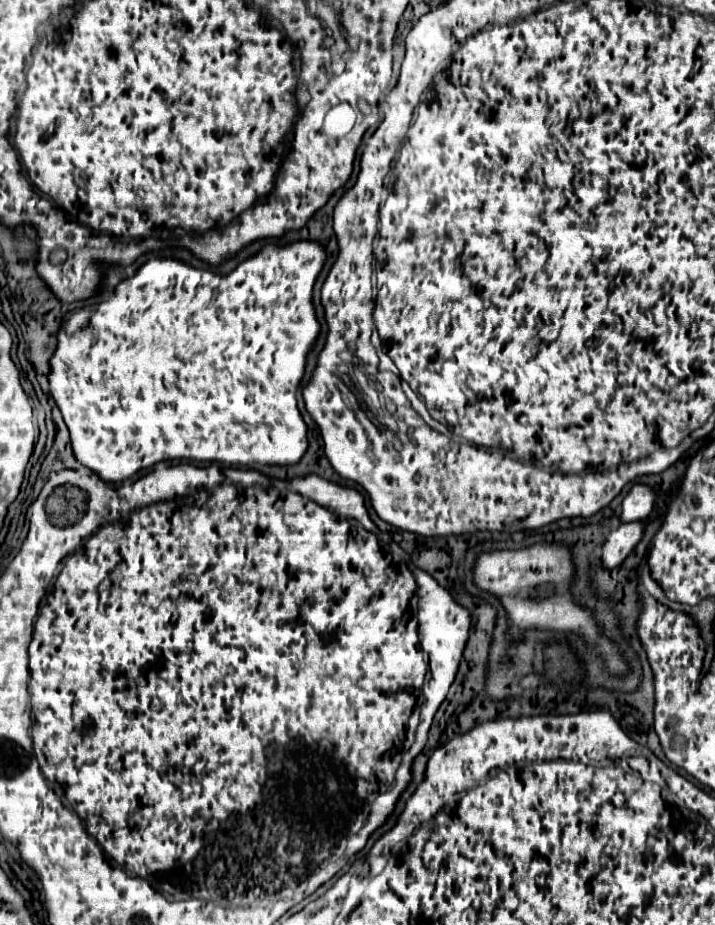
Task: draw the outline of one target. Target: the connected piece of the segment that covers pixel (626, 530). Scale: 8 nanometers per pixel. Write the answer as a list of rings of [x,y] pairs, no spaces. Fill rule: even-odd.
[[[640,521],[640,523],[622,523],[618,529],[614,529],[602,545],[602,557],[600,557],[602,569],[610,571],[618,567],[642,539],[644,527],[646,523]]]

